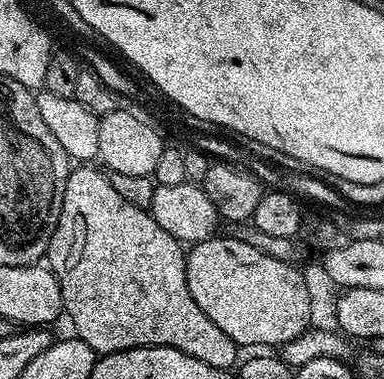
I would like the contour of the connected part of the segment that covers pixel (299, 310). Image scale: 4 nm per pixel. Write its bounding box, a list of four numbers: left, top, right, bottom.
[186,237,311,349]

